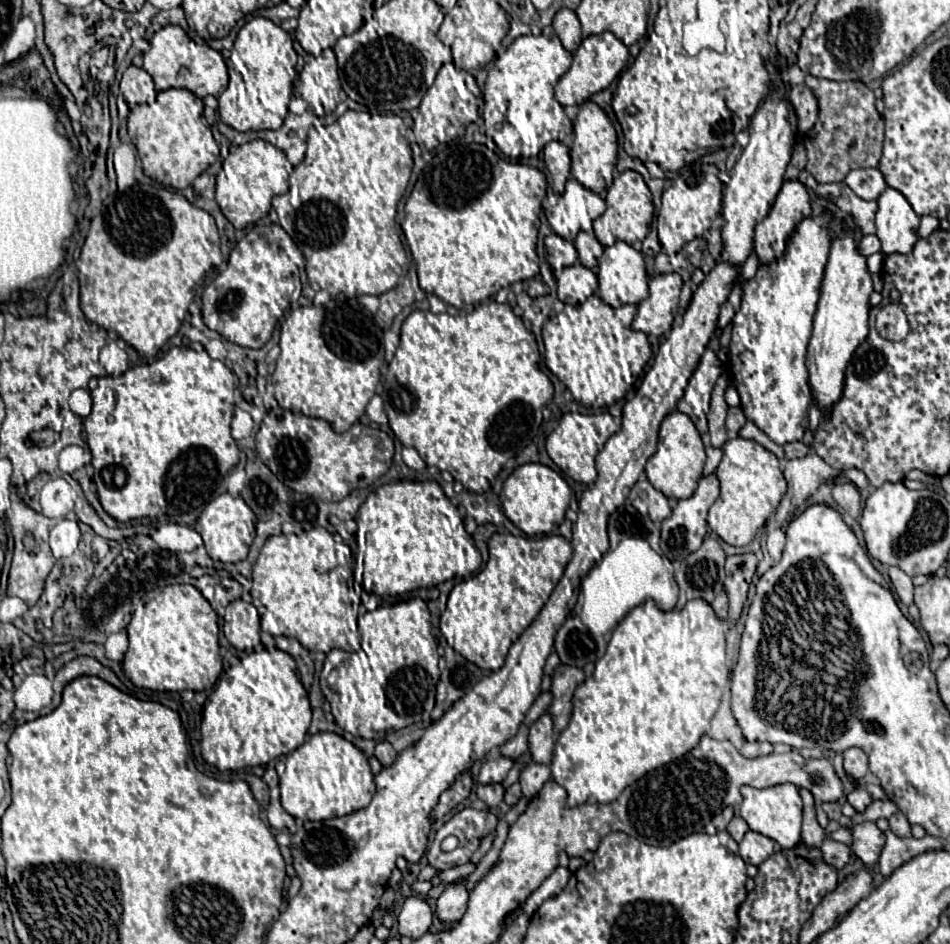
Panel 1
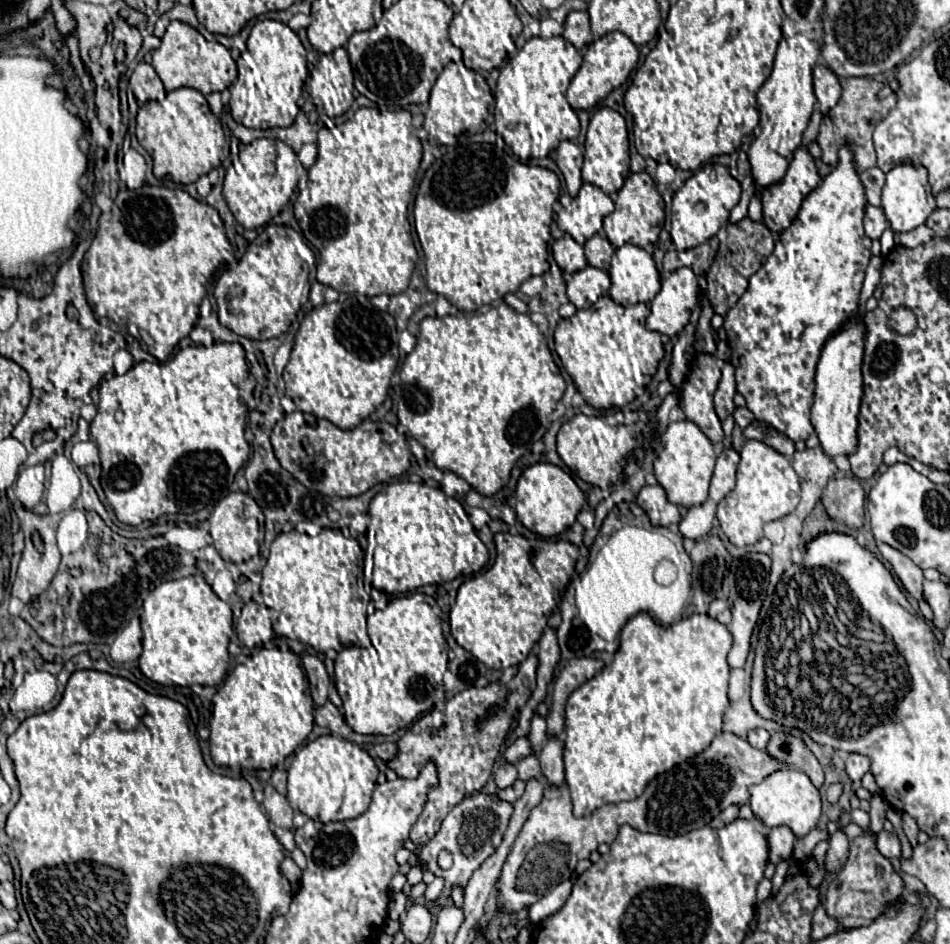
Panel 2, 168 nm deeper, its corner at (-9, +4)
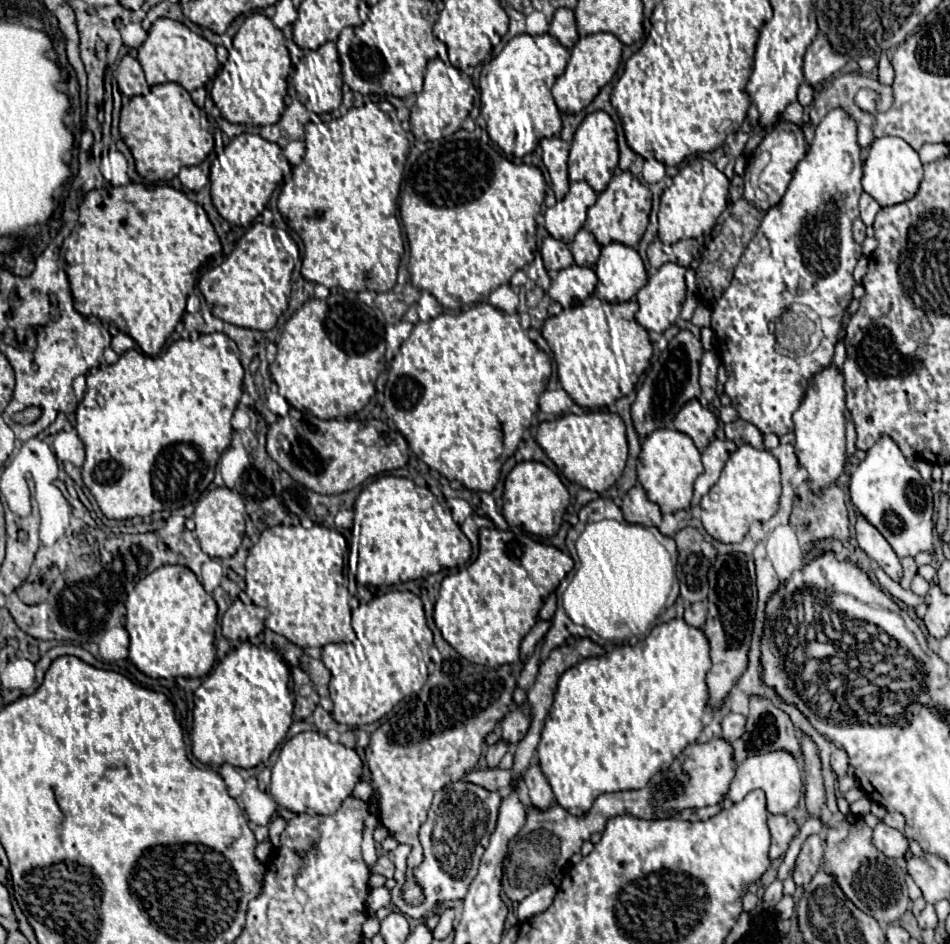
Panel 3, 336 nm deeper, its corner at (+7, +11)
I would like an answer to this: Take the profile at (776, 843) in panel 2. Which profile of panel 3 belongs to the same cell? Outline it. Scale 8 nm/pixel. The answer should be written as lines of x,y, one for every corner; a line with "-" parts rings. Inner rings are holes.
768,816
768,828
772,834
772,846
768,856
770,860
776,860
788,850
788,844
798,832
798,826
790,816

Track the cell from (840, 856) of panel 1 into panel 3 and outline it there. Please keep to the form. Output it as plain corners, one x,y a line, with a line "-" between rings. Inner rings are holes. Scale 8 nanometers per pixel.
812,834
804,842
796,858
796,872
794,872
796,886
806,886
814,878
814,874
822,864
822,858
824,858
824,840
818,834

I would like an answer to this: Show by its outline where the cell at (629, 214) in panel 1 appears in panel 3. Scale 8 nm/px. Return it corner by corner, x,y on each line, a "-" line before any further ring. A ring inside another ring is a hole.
620,172
620,174
612,176
608,188
598,196
596,204
592,208
588,208
586,228
588,228
588,232
592,232
596,236
598,244
602,244
602,246
610,244
610,242
636,246
648,226
650,208
652,208
650,190
644,184
640,184
640,180
632,172

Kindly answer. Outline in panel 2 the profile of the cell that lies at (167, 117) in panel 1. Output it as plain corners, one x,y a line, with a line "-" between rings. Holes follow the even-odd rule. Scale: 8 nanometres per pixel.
182,87
167,92
161,102
148,101
138,111
138,123
136,123
136,137
140,145
150,153
152,161
156,157
154,175
158,179
170,177
178,185
194,183
200,175
206,175
208,171
216,169
230,154
229,141
227,140
222,124
219,119
210,111
206,97
196,89

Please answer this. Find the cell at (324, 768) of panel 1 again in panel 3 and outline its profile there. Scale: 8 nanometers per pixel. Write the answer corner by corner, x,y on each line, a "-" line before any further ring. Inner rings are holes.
300,732
290,738
272,766
270,794
274,800
292,810
306,814
336,814
340,804
352,794
356,782
362,776
362,760
340,742
330,742
320,732

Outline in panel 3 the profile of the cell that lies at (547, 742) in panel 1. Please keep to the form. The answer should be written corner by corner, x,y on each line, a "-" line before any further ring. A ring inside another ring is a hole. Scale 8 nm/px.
532,764
530,770
526,770
524,782
526,782
528,790
530,790
530,800
532,800
532,804
536,808
544,810
544,808
548,808
552,804
552,800
554,800
552,788
550,788
550,784
548,784
548,780
546,780
546,776
544,776
544,772
542,772
542,768
538,764

